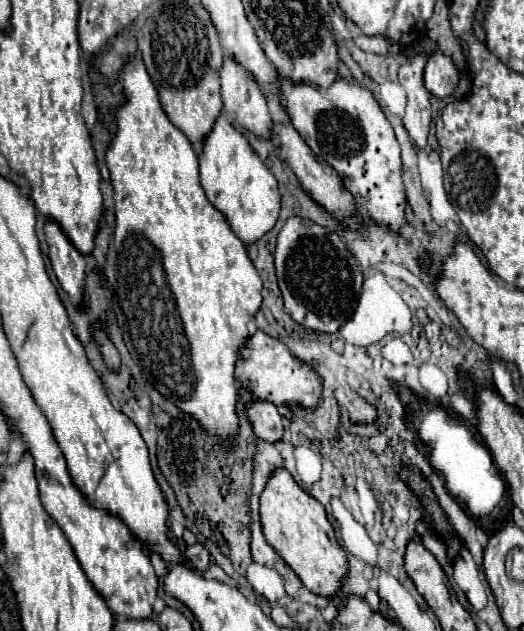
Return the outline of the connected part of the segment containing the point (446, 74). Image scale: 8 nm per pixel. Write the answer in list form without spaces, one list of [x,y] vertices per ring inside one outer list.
[[[444,53],[430,55],[424,69],[424,83],[432,95],[440,99],[452,95],[454,89],[458,87],[458,81],[460,81],[460,73],[448,55]]]

